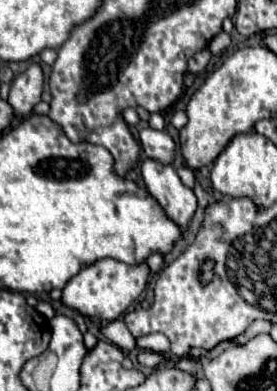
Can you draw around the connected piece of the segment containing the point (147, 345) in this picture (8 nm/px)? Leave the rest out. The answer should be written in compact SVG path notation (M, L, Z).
M153 333L136 339L137 348L150 350L157 353L167 353L170 350L170 342L161 333Z

